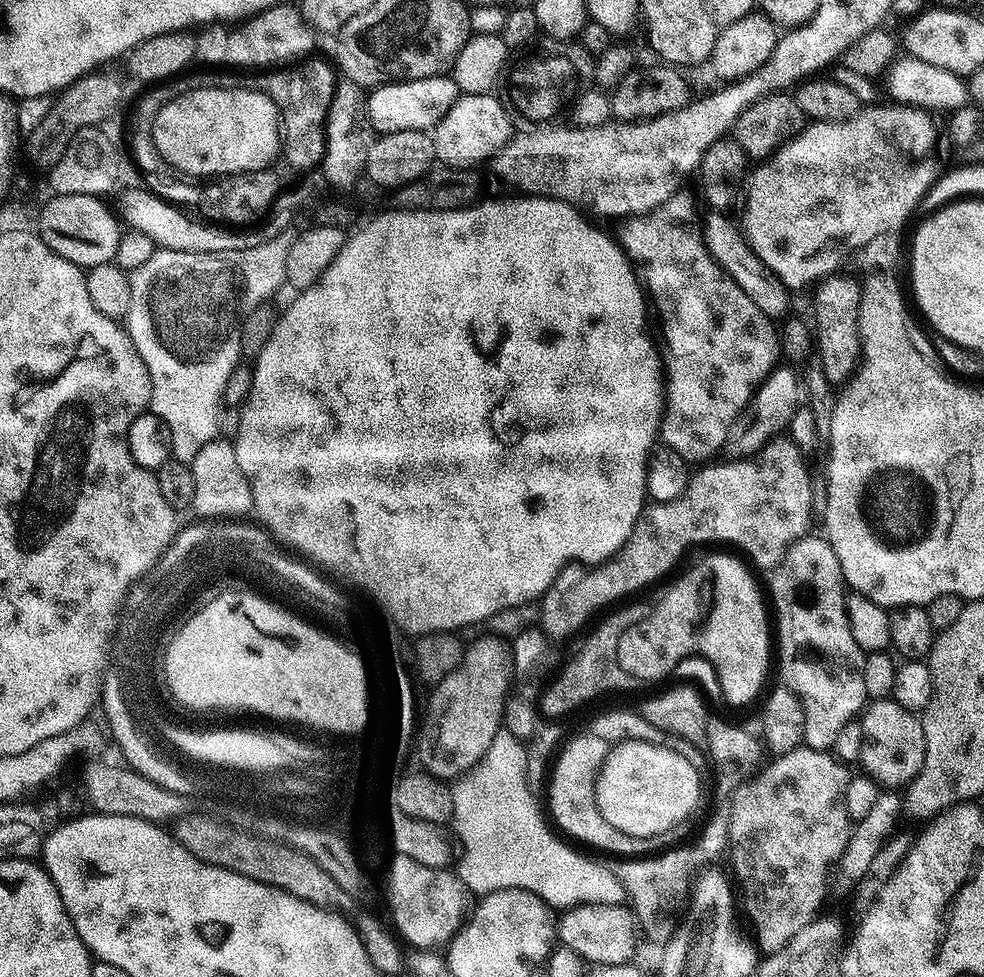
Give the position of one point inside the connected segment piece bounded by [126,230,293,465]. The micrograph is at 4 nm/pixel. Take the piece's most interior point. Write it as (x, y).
(187, 311)

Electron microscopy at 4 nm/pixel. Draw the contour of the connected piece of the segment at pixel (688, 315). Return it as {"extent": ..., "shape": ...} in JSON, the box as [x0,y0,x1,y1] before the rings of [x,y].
{"extent":[618,190,781,462],"shape":[[[681,190],[672,196],[665,204],[659,204],[653,212],[644,212],[641,216],[629,216],[623,221],[624,224],[620,228],[620,236],[618,235],[618,243],[620,249],[624,251],[628,261],[632,263],[636,270],[636,279],[640,281],[643,291],[646,293],[647,299],[650,301],[650,308],[656,311],[656,320],[660,323],[660,336],[658,340],[658,351],[662,361],[662,379],[664,381],[664,410],[660,422],[659,435],[662,437],[663,443],[667,447],[673,448],[683,460],[695,462],[695,460],[704,460],[700,462],[708,462],[713,459],[715,452],[719,453],[724,445],[728,442],[728,435],[737,427],[738,421],[742,413],[747,409],[748,403],[755,396],[760,384],[763,383],[774,368],[777,367],[778,361],[781,359],[780,337],[778,328],[773,321],[769,320],[766,314],[762,314],[762,310],[758,310],[758,306],[754,306],[754,302],[750,302],[750,298],[746,298],[746,290],[742,290],[742,286],[738,286],[738,282],[734,282],[734,278],[726,275],[718,266],[718,262],[708,252],[707,245],[704,244],[704,233],[699,223],[692,221],[696,216],[696,200],[687,190]]]}

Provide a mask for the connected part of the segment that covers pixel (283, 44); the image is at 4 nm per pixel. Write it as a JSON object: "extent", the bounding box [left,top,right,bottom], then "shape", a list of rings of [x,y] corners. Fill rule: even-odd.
{"extent":[195,2,318,70],"shape":[[[282,2],[273,8],[262,10],[257,16],[249,16],[247,20],[229,26],[227,23],[209,24],[201,27],[195,33],[196,60],[199,63],[213,64],[216,68],[252,68],[248,70],[272,70],[277,66],[288,66],[301,58],[307,57],[308,52],[318,40],[317,33],[313,32],[302,18],[299,7],[295,3]]]}

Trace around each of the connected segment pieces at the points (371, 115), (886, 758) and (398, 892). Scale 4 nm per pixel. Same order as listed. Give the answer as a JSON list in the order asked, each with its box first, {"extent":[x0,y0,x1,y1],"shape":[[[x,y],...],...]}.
[{"extent":[367,74,460,133],"shape":[[[441,74],[417,80],[401,80],[398,84],[381,84],[367,93],[368,121],[377,133],[397,132],[398,130],[418,130],[428,132],[447,114],[450,106],[459,100],[460,87],[451,75]]]},{"extent":[859,699,926,790],"shape":[[[894,699],[874,700],[863,709],[859,717],[862,726],[862,754],[859,767],[871,780],[888,790],[900,790],[912,783],[924,765],[926,746],[922,722],[915,712],[898,706]]]},{"extent":[387,855,470,950],"shape":[[[401,855],[392,857],[387,868],[388,906],[396,922],[395,931],[420,950],[435,949],[435,944],[447,945],[465,926],[466,917],[469,915],[470,891],[467,885],[460,880],[455,871],[422,866],[422,862],[414,862],[414,858]]]}]

